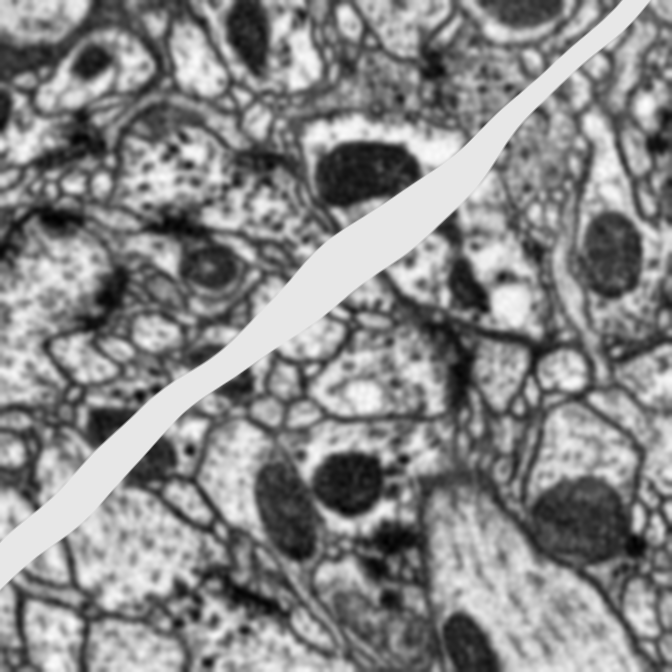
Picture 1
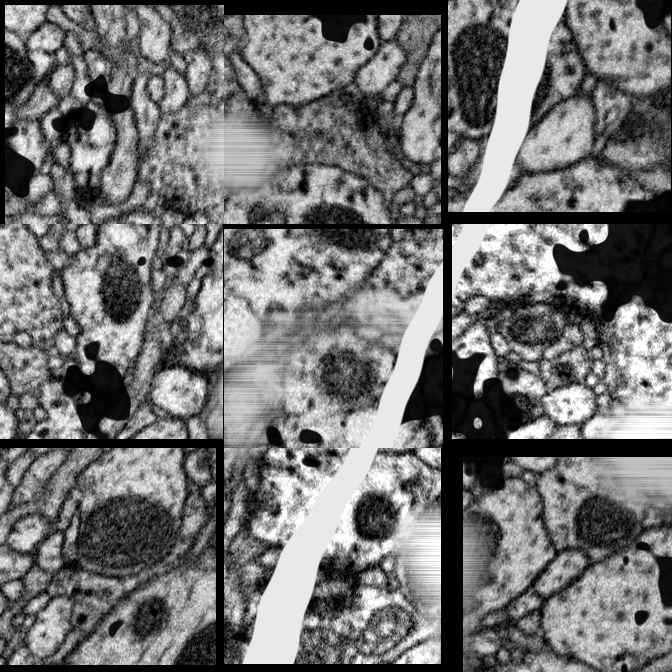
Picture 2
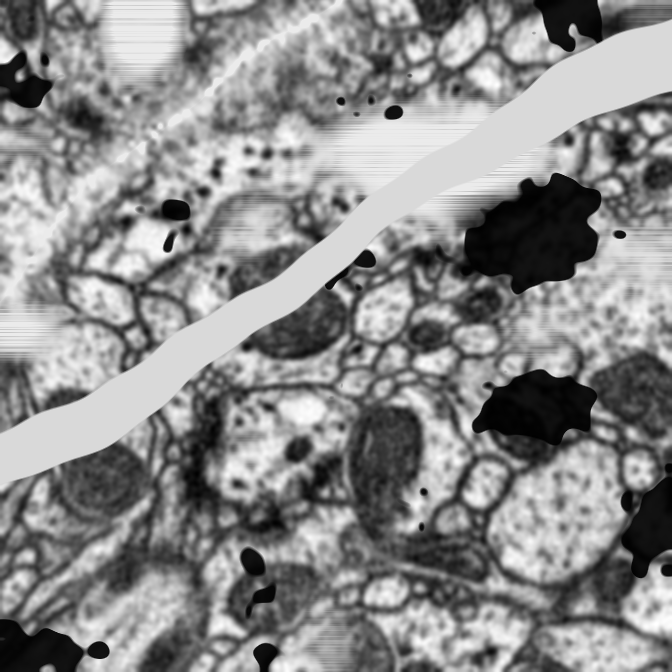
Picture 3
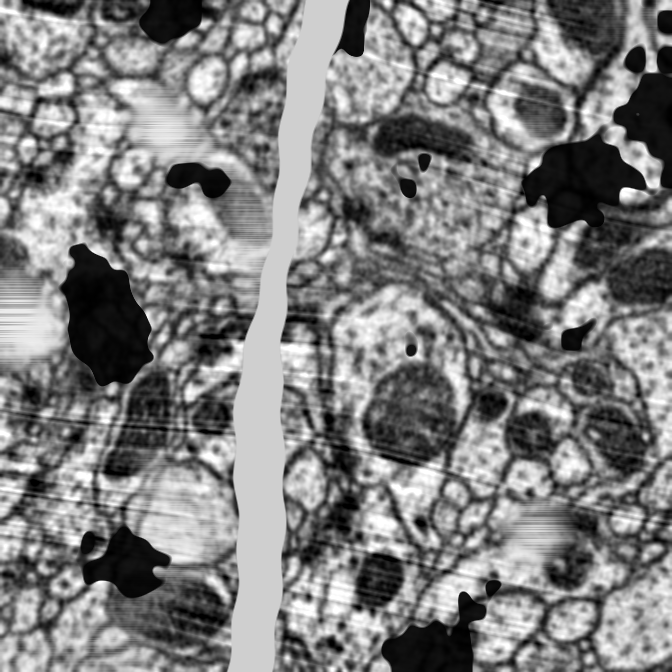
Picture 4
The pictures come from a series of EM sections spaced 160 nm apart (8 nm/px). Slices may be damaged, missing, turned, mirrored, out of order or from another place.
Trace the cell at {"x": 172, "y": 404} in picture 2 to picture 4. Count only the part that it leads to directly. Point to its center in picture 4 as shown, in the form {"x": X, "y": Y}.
{"x": 218, "y": 429}

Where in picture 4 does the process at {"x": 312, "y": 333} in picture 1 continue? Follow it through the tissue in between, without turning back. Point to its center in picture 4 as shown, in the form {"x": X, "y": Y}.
{"x": 480, "y": 454}

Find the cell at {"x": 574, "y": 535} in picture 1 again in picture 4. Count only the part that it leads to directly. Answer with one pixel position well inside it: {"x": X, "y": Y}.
{"x": 193, "y": 513}

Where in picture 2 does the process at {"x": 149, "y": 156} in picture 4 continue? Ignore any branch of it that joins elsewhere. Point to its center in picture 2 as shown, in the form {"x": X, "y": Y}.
{"x": 92, "y": 137}

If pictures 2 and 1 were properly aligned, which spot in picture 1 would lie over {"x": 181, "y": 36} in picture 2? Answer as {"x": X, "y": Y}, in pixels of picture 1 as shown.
{"x": 537, "y": 2}

